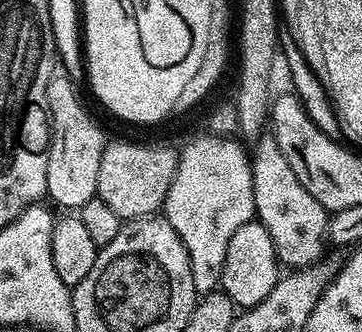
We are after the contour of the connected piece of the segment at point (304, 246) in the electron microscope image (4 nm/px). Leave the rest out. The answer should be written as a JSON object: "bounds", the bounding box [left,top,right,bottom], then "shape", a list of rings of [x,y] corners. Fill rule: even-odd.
{"bounds":[252,134,328,269],"shape":[[[272,134],[258,137],[252,150],[252,186],[254,187],[254,211],[258,223],[272,234],[272,246],[276,250],[279,261],[287,269],[307,268],[309,264],[317,264],[323,259],[328,248],[328,213],[308,190],[304,190],[300,178],[292,166],[288,166],[288,158],[277,145]]]}

